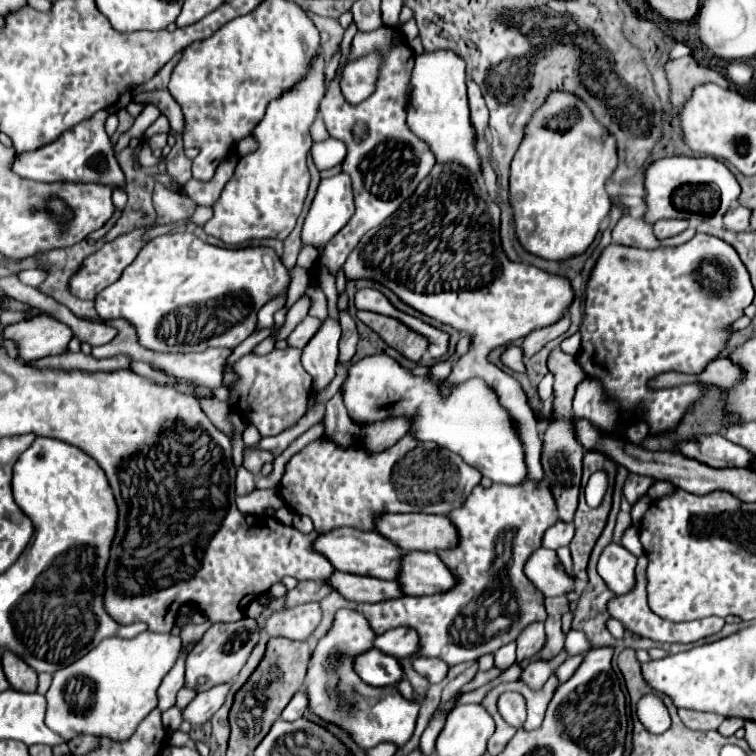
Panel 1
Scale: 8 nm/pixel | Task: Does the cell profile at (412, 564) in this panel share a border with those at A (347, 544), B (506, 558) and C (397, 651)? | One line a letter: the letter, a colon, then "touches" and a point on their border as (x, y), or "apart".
A: touches (398, 566)
B: touches (442, 591)
C: apart

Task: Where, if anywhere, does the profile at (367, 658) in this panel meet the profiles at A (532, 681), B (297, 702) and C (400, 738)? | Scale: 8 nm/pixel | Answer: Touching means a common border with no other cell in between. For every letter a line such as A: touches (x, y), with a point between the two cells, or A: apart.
A: apart
B: apart
C: touches (360, 677)

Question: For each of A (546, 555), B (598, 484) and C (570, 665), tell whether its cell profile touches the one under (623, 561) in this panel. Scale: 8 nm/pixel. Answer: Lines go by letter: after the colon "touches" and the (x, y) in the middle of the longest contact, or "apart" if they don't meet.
A: apart
B: apart
C: apart

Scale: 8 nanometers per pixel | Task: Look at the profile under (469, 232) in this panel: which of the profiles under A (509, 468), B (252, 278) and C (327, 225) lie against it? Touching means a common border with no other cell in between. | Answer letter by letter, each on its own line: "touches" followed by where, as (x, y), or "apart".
A: touches (503, 407)
B: apart
C: apart

